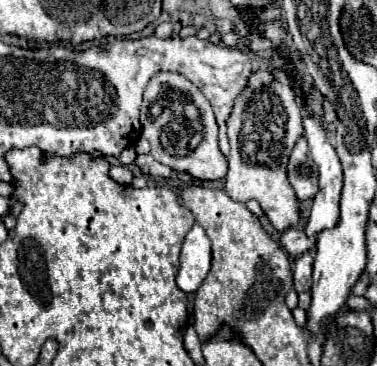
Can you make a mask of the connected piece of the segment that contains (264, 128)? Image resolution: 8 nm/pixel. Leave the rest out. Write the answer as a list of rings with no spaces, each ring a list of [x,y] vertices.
[[[264,69],[252,73],[248,87],[236,97],[236,105],[228,117],[230,155],[226,193],[240,203],[256,199],[278,233],[284,233],[300,221],[300,201],[288,181],[286,165],[302,133],[302,107],[296,103],[286,79]]]

